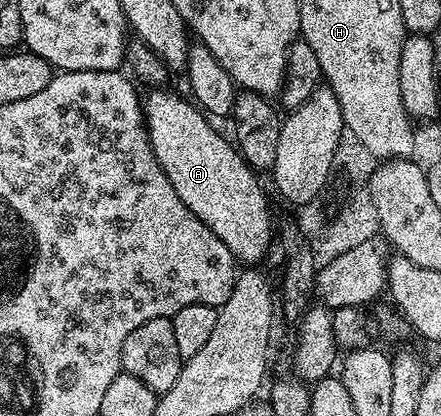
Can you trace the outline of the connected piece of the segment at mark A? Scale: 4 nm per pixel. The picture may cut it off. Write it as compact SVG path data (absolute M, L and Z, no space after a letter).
M150 90L152 92L144 96L142 105L143 114L146 119L148 138L151 142L152 154L156 156L156 161L167 175L168 181L172 184L172 190L228 246L228 250L234 255L235 261L244 263L246 266L254 266L257 260L262 260L266 256L266 251L270 248L270 238L272 242L272 220L270 224L270 208L266 205L266 196L262 193L262 184L256 172L238 148L229 140L226 141L216 129L205 112L197 104L191 102L185 95L177 96L174 92L160 92L164 90Z

